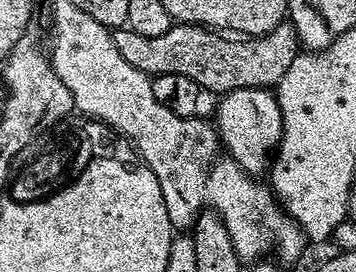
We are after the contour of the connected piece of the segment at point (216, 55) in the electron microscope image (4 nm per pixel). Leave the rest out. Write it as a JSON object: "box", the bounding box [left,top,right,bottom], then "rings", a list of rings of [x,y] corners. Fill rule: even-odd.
{"box":[111,22,301,94],"rings":[[[178,22],[172,23],[165,34],[157,34],[157,38],[145,38],[145,34],[137,34],[126,26],[114,29],[111,37],[113,42],[117,42],[121,58],[146,76],[181,74],[185,78],[193,78],[200,89],[207,91],[208,88],[214,94],[242,88],[274,89],[301,52],[299,36],[290,22],[278,24],[269,30],[269,34],[246,38],[216,32],[214,28]]]}

